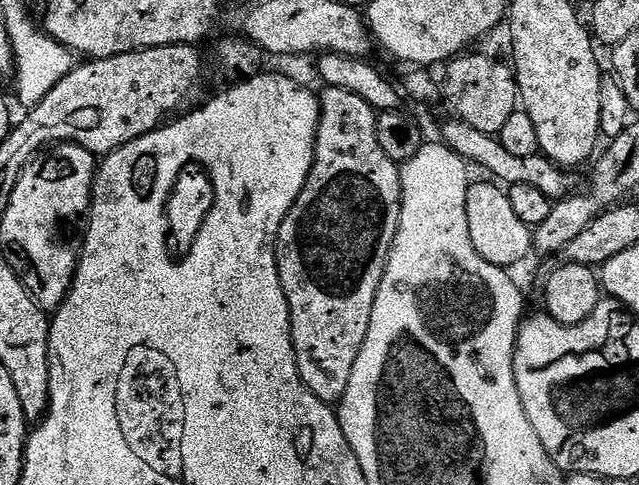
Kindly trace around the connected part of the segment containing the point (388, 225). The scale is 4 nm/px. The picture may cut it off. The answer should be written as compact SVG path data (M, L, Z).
M325 87L319 93L320 121L316 131L316 149L314 150L314 162L310 174L306 178L306 186L302 186L302 194L294 202L290 214L282 222L276 239L276 265L282 282L282 290L286 294L286 302L290 310L290 322L292 323L292 341L294 342L294 354L298 362L298 370L302 382L306 382L308 389L329 406L339 405L340 400L346 394L346 386L350 386L350 374L354 374L354 362L358 362L358 354L366 342L366 334L370 326L370 314L374 310L374 298L378 294L378 286L384 277L386 262L390 254L390 246L394 242L394 234L400 228L400 207L402 206L402 186L400 185L401 165L394 163L390 157L378 146L378 126L375 108L366 102L366 98L358 98L358 94L350 94L350 90Z

